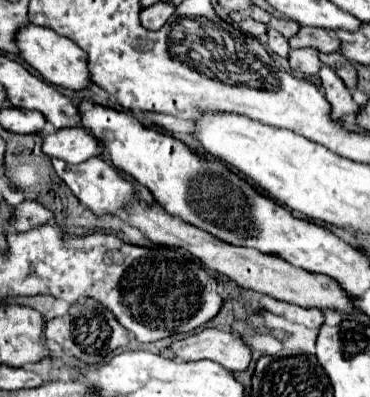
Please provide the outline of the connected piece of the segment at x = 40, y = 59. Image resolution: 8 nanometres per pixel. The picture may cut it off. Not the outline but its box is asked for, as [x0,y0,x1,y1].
[17,24,91,90]

